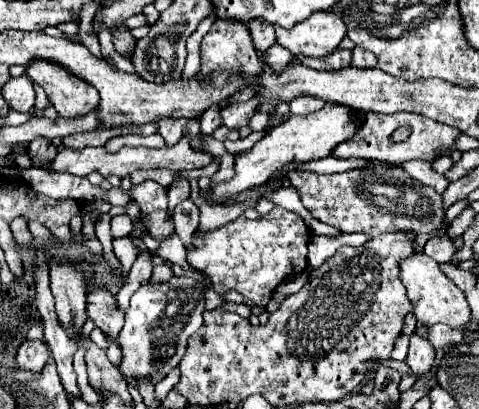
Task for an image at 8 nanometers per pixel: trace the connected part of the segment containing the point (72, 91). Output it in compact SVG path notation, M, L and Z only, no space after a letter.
M32 63L32 67L26 69L26 75L46 91L60 117L74 119L98 111L98 101L82 101L82 95L78 95L78 81L64 73L62 67L56 67L54 63Z

